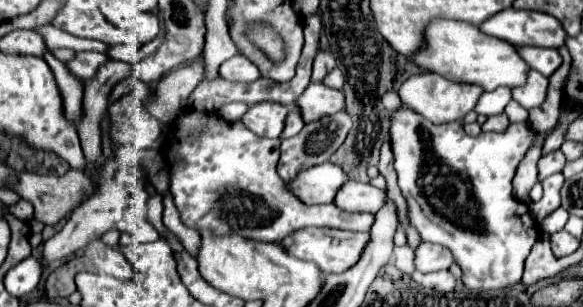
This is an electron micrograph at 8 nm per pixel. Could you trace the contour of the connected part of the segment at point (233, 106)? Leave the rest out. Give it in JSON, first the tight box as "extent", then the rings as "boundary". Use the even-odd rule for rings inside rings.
{"extent":[218,101,248,119],"boundary":[[[234,101],[234,103],[226,103],[218,109],[218,113],[226,119],[240,119],[244,113],[248,111],[248,105],[246,103],[240,103],[240,101]]]}

